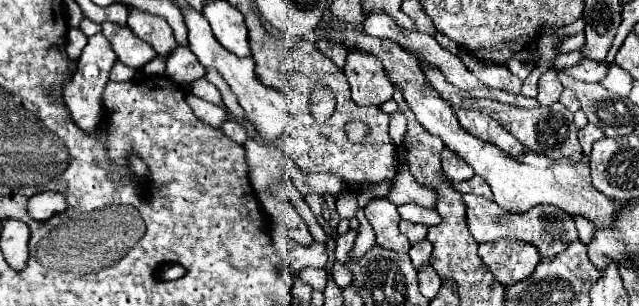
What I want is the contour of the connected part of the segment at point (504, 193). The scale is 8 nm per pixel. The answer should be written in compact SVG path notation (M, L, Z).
M326 27L324 35L332 43L342 43L348 49L358 49L358 51L364 51L368 55L378 57L384 65L386 77L390 79L390 83L394 87L398 87L404 93L406 103L410 105L416 119L424 125L424 129L428 129L432 135L438 135L448 149L458 153L476 171L476 175L480 175L490 185L490 189L494 193L494 201L504 211L524 213L534 205L548 203L548 205L560 207L566 213L582 215L582 217L590 219L596 227L612 225L618 203L604 197L600 191L594 189L592 179L590 179L588 157L582 157L582 161L574 163L568 157L550 159L542 153L524 151L520 157L514 159L512 155L508 155L500 147L496 147L488 141L482 141L482 139L474 137L472 133L468 133L464 127L460 127L460 121L458 121L452 105L438 95L438 91L426 81L426 77L422 77L424 73L420 71L420 63L416 61L416 57L412 57L412 53L408 53L406 49L400 49L400 45L396 45L394 41L370 37L358 29Z

